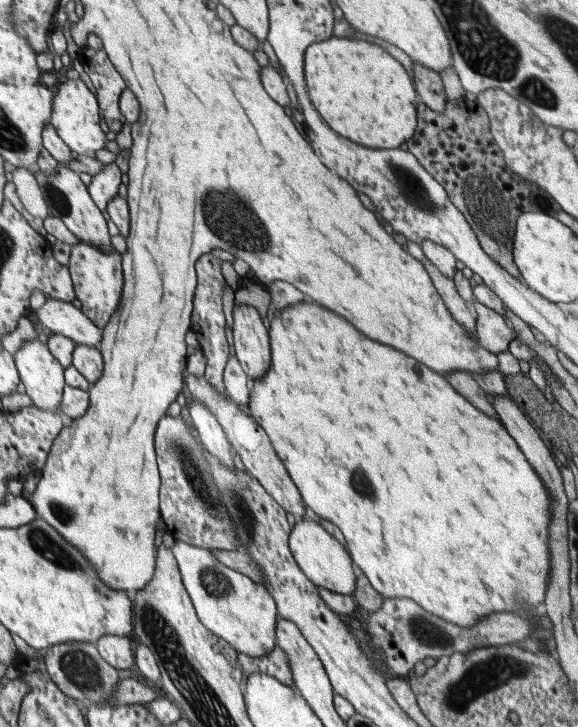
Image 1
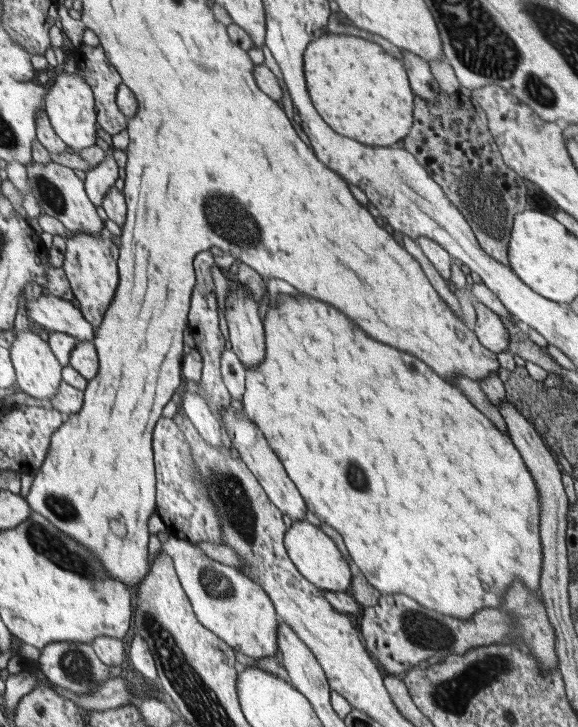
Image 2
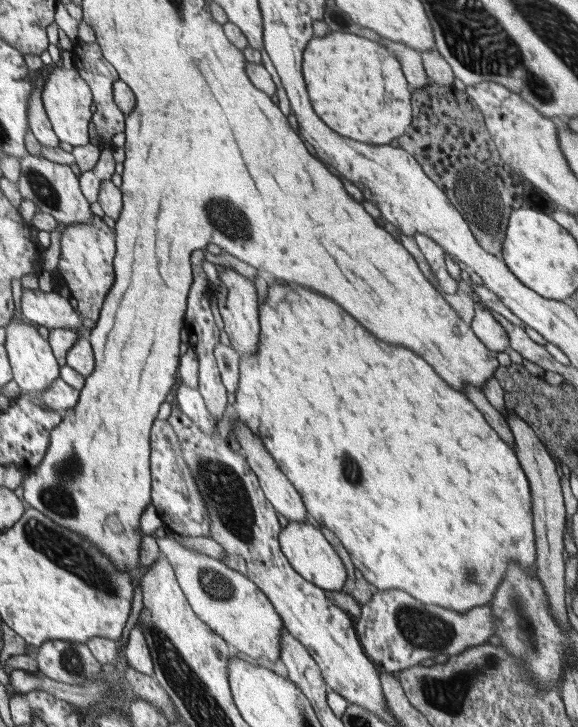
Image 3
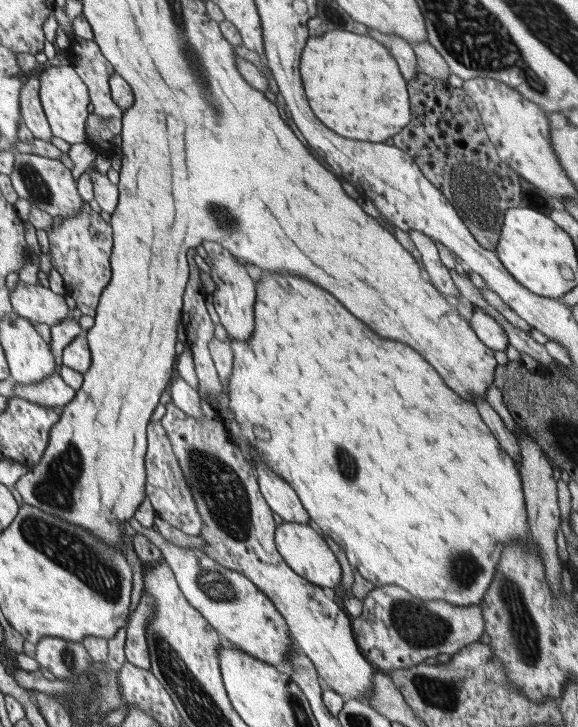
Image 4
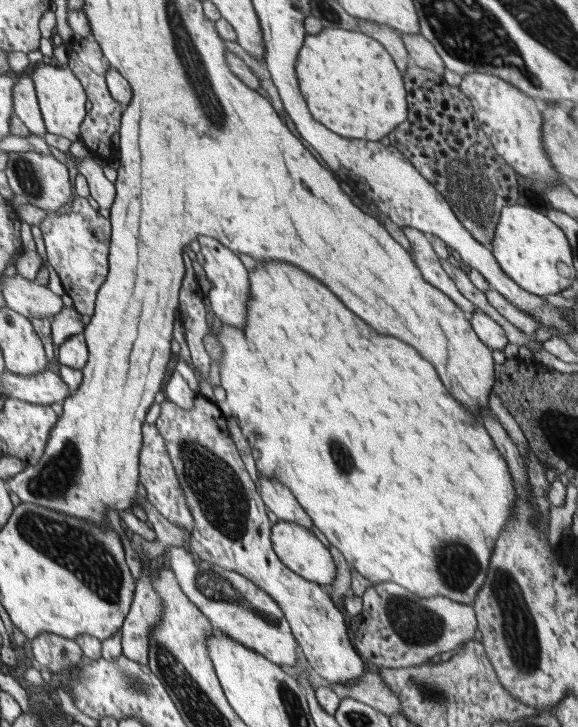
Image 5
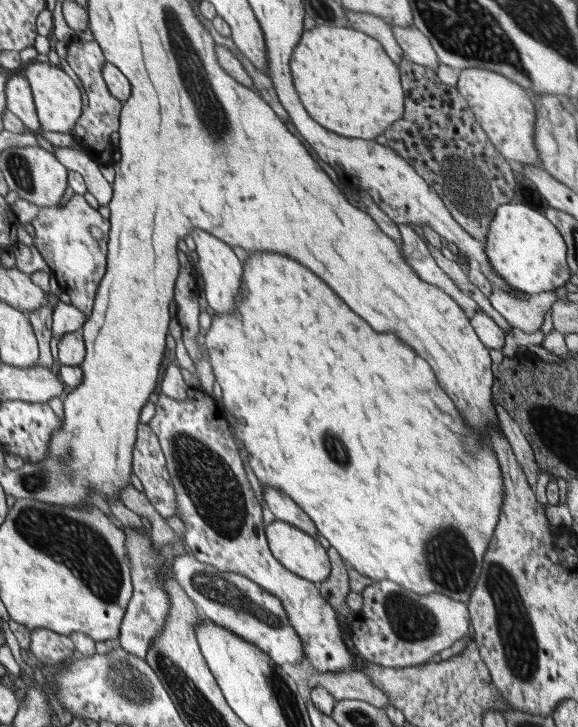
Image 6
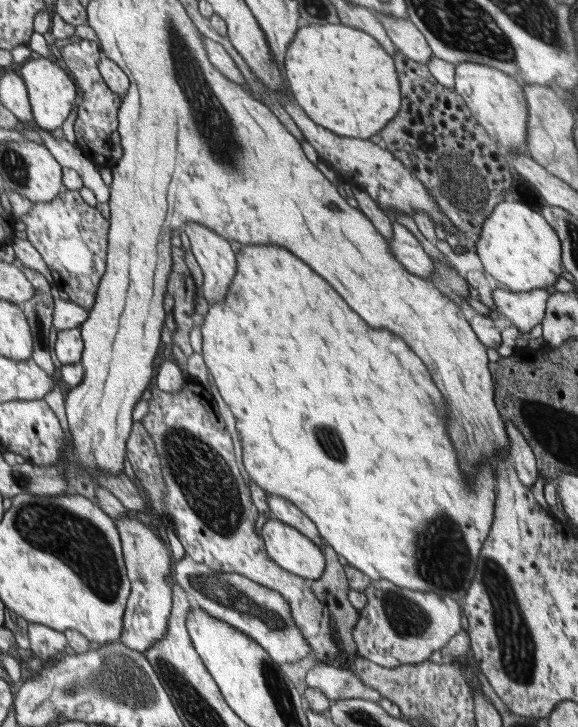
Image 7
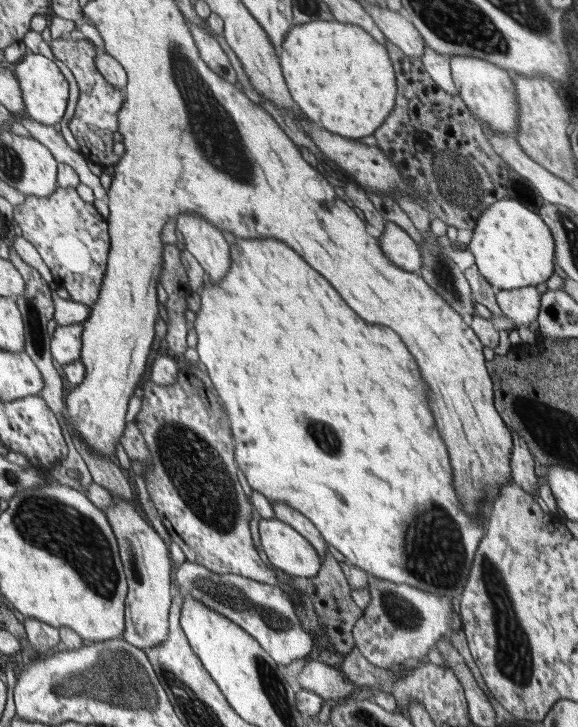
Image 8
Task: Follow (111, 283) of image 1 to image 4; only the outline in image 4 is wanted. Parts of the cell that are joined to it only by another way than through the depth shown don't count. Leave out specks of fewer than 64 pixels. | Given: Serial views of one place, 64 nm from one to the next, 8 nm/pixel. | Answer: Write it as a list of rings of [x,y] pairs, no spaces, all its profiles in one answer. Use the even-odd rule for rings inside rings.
[[[82,200],[82,210],[76,217],[63,218],[58,227],[51,226],[46,230],[52,252],[52,268],[62,279],[66,294],[76,301],[76,313],[86,316],[97,316],[99,300],[103,290],[109,286],[113,277],[111,255],[113,254],[112,223],[104,222],[89,204]]]

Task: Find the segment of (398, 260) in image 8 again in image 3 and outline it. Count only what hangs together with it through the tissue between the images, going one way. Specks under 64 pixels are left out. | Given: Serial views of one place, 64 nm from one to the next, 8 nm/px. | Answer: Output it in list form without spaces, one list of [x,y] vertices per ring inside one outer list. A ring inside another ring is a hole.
[[[416,233],[413,237],[419,249],[426,257],[432,274],[436,276],[436,280],[438,280],[438,284],[440,284],[440,290],[448,294],[458,292],[457,282],[451,278],[446,269],[444,249],[437,242],[434,242],[434,240],[422,234]]]

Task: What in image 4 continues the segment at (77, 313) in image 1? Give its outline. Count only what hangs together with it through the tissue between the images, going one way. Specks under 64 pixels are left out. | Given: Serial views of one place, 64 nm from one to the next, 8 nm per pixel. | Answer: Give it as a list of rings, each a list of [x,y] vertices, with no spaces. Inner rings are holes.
[[[18,280],[11,302],[16,313],[33,323],[44,322],[54,326],[69,318],[71,313],[77,315],[66,305],[64,295],[55,294],[41,284],[30,285]]]

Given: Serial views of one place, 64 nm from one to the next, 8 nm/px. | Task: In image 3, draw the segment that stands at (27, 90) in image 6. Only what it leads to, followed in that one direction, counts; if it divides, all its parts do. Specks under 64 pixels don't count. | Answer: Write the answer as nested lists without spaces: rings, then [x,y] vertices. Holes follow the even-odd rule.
[[[35,80],[32,82],[33,89],[29,98],[28,105],[28,124],[30,125],[33,136],[38,139],[40,145],[44,147],[60,147],[60,139],[53,131],[53,126],[47,117],[43,100],[41,97],[45,82]]]

